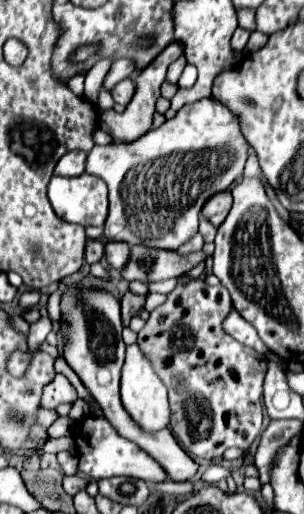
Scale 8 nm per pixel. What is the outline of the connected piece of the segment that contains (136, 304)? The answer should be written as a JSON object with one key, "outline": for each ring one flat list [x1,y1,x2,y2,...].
{"outline":[[126,292,124,298,122,298,122,320,124,320,124,326,128,326,130,318,142,310,144,306,144,300,146,296,144,294,134,294,134,292]]}

